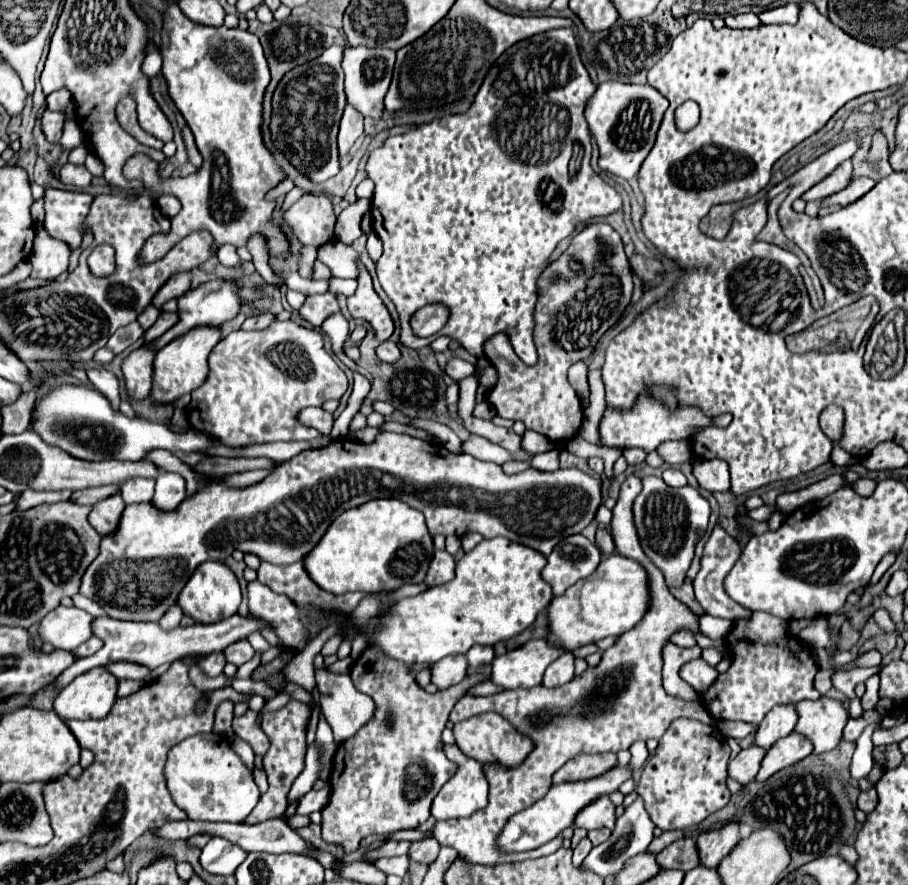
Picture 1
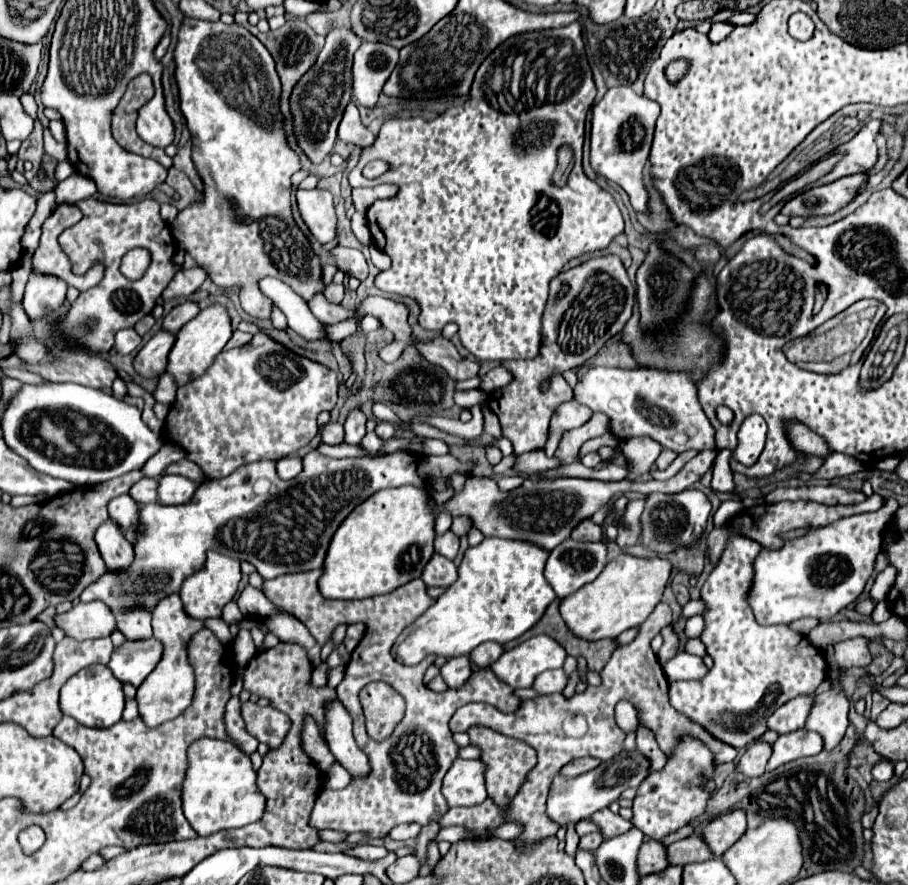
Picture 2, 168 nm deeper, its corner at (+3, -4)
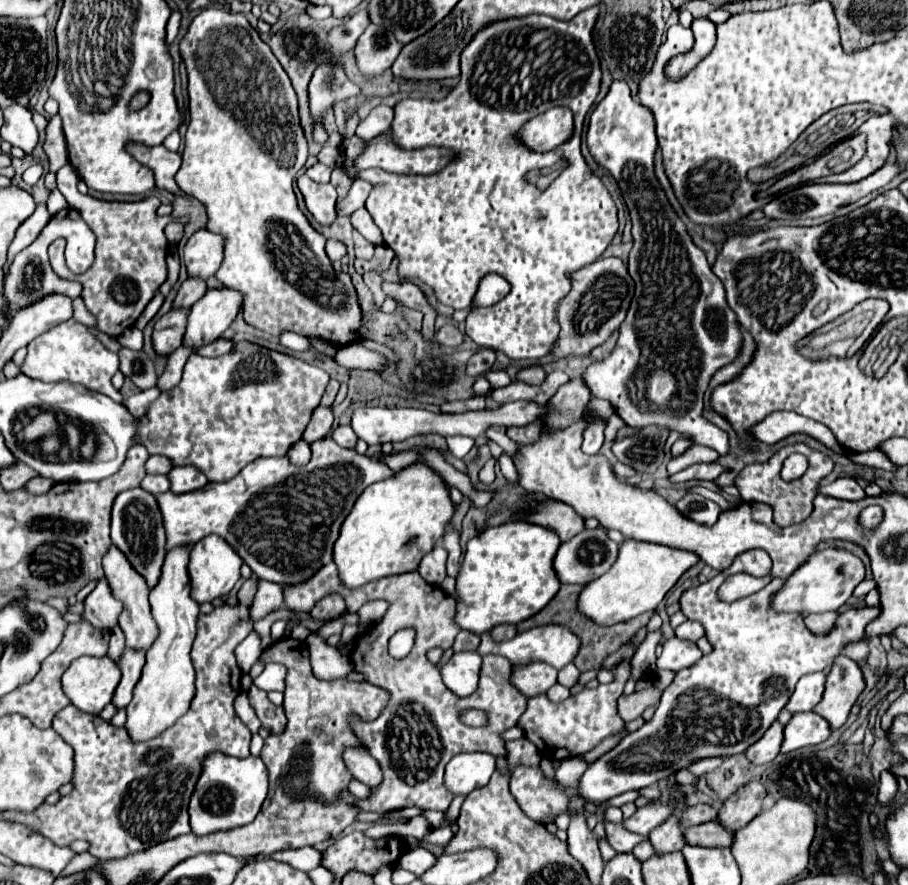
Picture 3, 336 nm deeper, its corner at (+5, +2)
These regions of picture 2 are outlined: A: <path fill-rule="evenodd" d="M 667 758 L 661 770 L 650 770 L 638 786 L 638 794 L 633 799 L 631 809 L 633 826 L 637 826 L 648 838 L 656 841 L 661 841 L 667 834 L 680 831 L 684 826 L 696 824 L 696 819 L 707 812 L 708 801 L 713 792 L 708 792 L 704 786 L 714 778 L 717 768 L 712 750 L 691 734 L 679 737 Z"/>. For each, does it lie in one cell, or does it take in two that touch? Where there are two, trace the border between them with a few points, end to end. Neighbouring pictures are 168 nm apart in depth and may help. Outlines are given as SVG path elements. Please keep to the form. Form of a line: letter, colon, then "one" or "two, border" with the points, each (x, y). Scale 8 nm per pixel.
A: one

